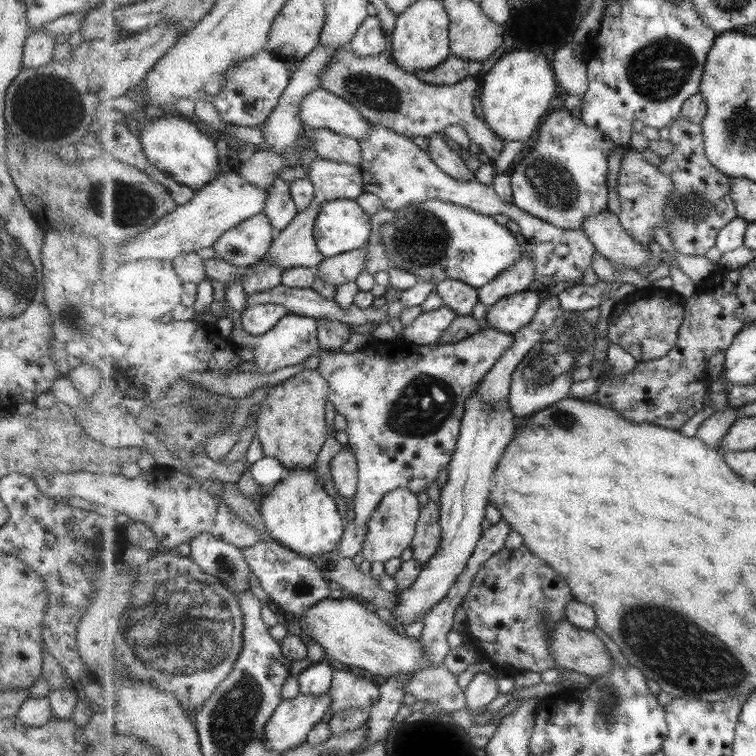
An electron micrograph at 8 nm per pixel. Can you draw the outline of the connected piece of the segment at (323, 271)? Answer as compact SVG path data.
M367 247L326 258L319 266L319 277L334 287L345 285L357 280L365 270L367 260L369 260Z

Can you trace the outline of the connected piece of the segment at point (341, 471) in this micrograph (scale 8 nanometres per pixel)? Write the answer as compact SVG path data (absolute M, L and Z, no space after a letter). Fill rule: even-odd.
M347 446L342 447L331 460L331 474L340 496L352 502L358 489L359 465L354 450L350 450Z

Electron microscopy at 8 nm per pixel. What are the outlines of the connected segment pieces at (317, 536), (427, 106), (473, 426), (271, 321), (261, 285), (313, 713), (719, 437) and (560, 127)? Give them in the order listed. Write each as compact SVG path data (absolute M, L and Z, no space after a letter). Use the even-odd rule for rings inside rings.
M311 468L288 470L286 477L263 499L260 512L267 525L267 532L275 540L309 558L337 549L346 528L337 502L327 494Z
M344 48L323 69L321 86L347 99L371 125L384 126L410 139L415 136L429 138L435 133L443 133L447 126L458 124L465 129L473 148L487 154L491 160L503 153L507 143L495 134L495 130L484 119L475 116L473 100L479 81L473 76L457 84L436 86L420 81L415 74L405 72L399 64L391 60L387 51L362 57Z
M475 392L467 402L457 451L451 459L448 479L442 488L443 496L439 502L443 531L441 548L424 565L413 586L399 593L401 602L391 610L393 618L399 619L403 628L410 622L423 620L435 605L447 597L459 575L467 569L467 563L484 533L483 522L486 521L489 507L493 474L510 443L516 438L516 421L508 399L487 405Z
M281 303L255 305L242 312L244 328L249 334L259 336L277 326L277 323L290 313Z
M266 259L247 267L247 274L243 274L242 282L245 294L261 294L281 286L283 273L279 266L269 264Z
M331 692L323 696L313 696L313 694L299 695L297 698L284 699L279 708L275 711L271 721L267 723L265 729L265 746L275 752L285 752L294 747L307 743L307 738L315 725L319 724L321 718L327 714L327 710L332 710L333 696Z
M728 400L728 407L725 410L716 412L700 425L697 437L710 448L719 451L722 443L727 437L729 429L739 419L740 407L732 405Z
M565 107L549 114L537 134L537 148L510 175L514 202L531 216L559 228L583 229L583 222L591 214L599 214L609 206L609 156L617 143L603 131L587 126Z

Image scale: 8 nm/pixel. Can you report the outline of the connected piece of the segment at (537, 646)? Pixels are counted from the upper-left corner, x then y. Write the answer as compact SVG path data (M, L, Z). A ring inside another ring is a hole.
M522 545L518 549L504 548L484 562L479 574L473 580L469 594L463 600L462 609L467 614L466 625L472 638L477 639L479 648L485 652L489 661L507 668L514 666L522 670L545 672L555 668L557 662L551 655L551 628L559 621L567 619L567 605L573 601L569 583L561 573L555 571L549 563L535 555L529 547Z

